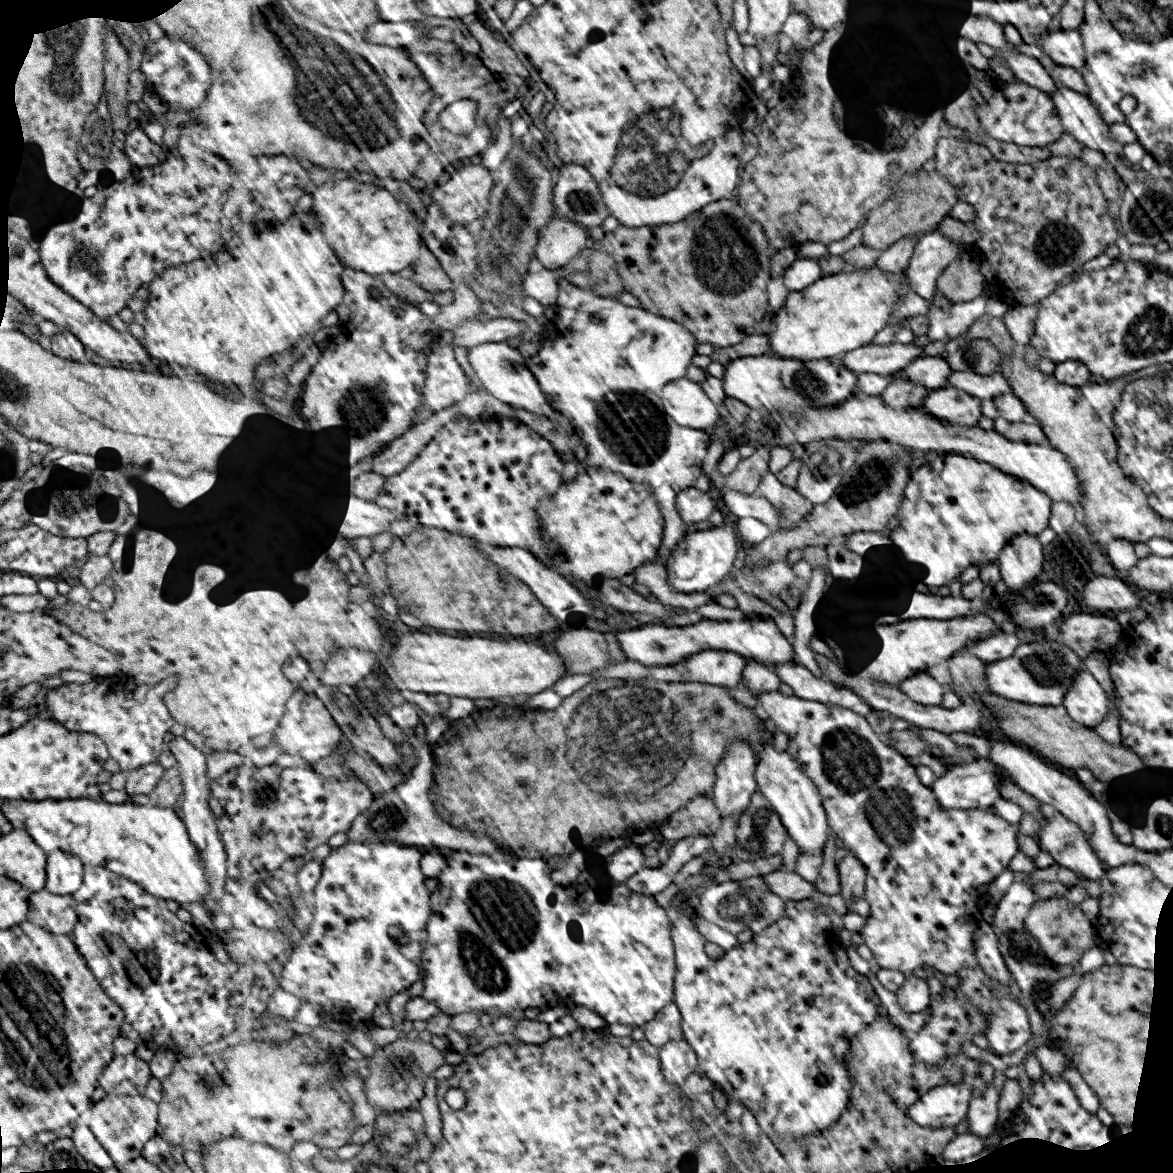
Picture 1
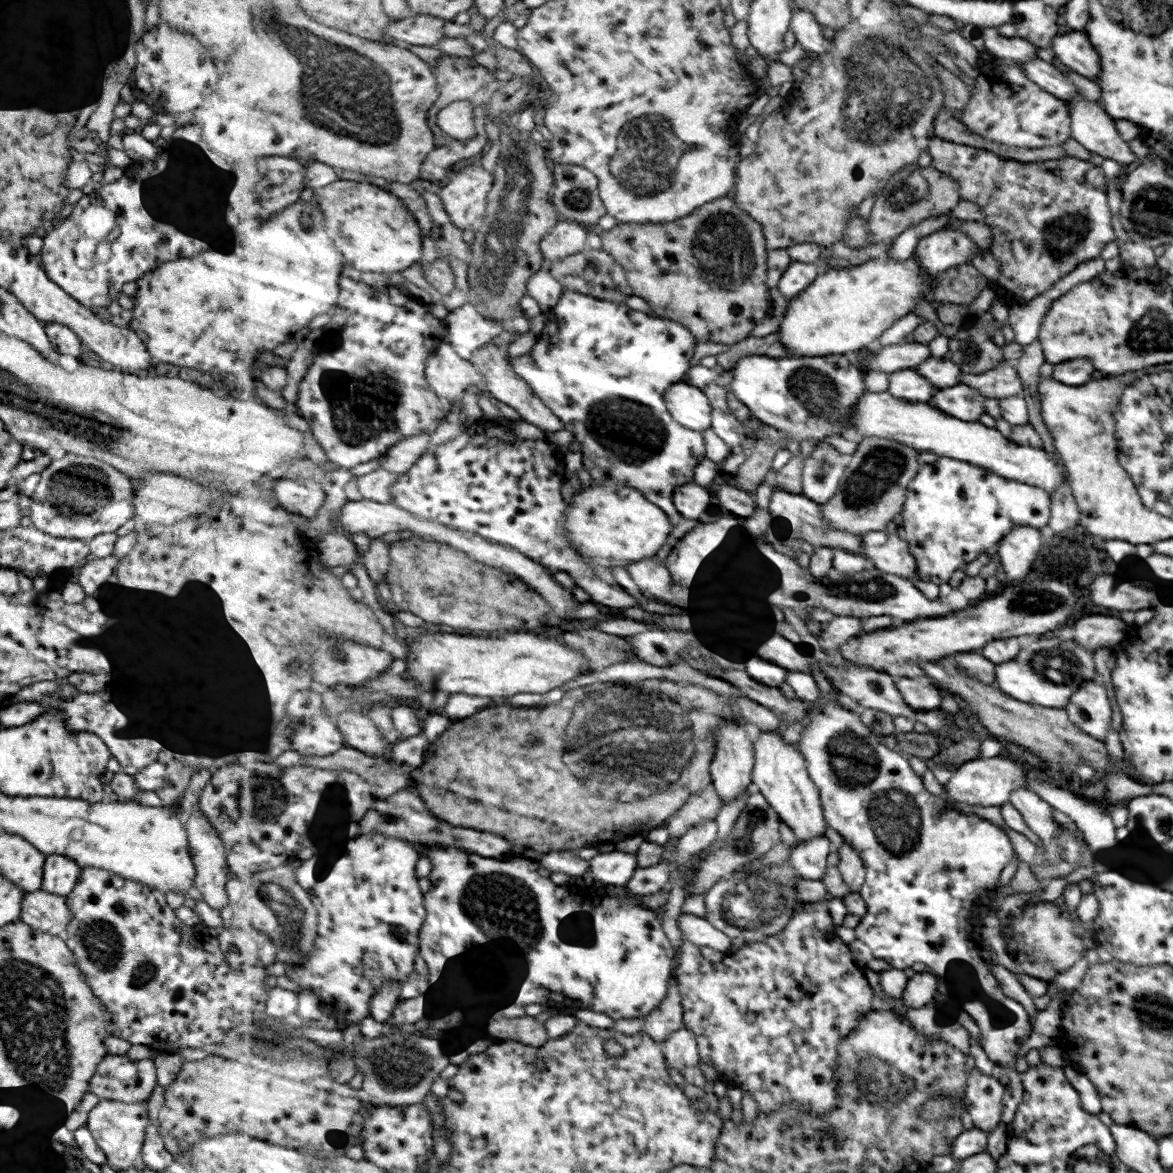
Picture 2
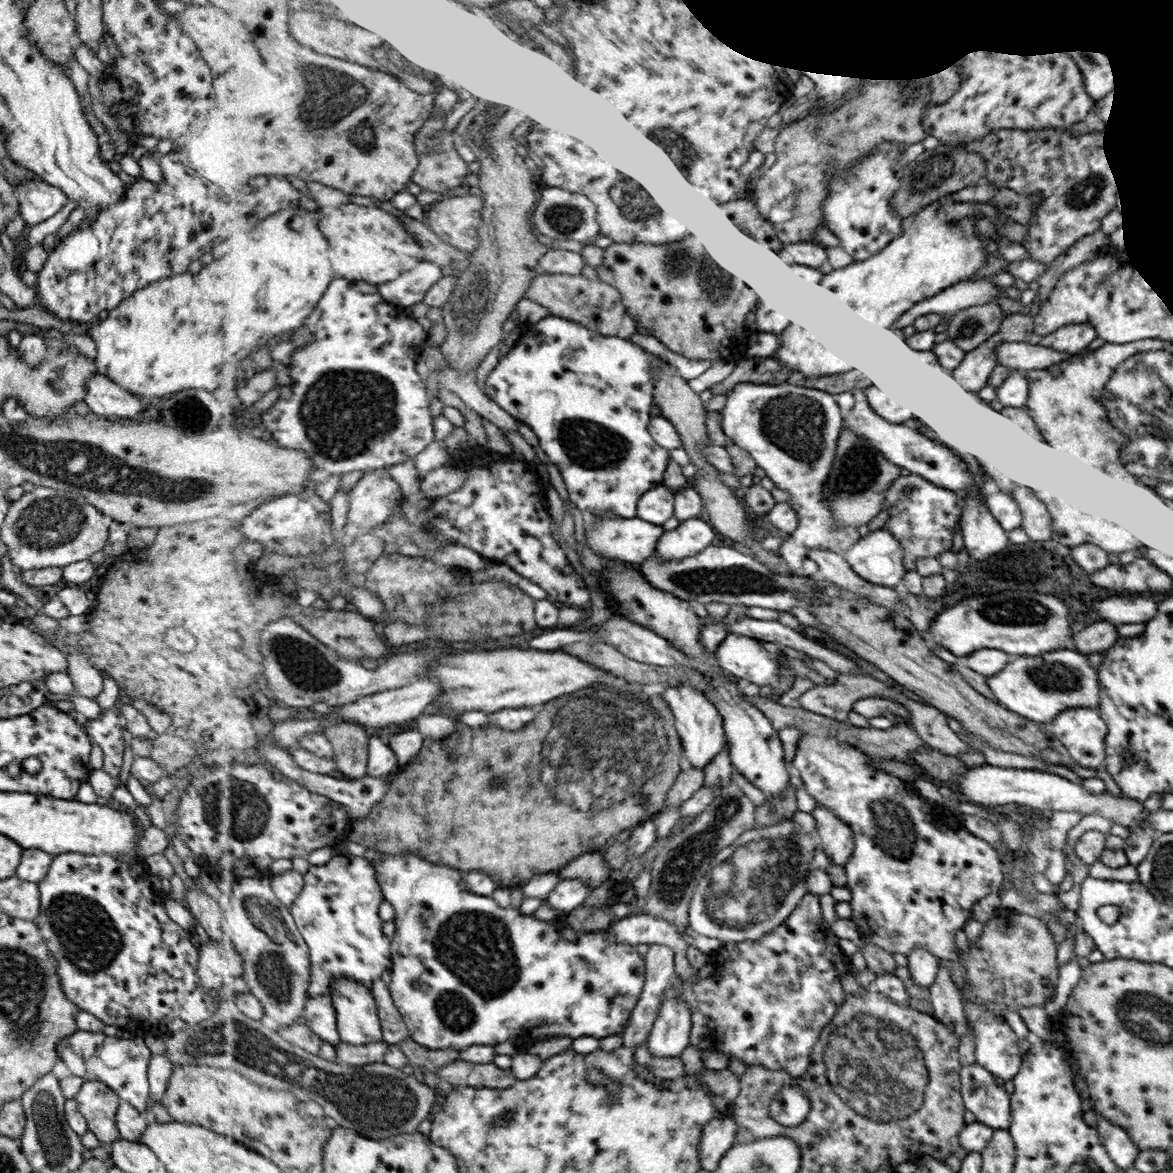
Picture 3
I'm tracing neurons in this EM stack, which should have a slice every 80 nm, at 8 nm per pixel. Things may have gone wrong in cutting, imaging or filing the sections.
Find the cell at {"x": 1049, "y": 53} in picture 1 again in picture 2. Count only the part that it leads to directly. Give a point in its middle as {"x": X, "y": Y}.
{"x": 1074, "y": 50}

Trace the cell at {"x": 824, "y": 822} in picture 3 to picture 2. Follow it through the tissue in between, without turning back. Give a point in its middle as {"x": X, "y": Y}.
{"x": 852, "y": 866}

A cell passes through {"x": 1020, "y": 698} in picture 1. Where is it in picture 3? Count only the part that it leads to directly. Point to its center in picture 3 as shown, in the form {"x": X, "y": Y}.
{"x": 1065, "y": 679}

